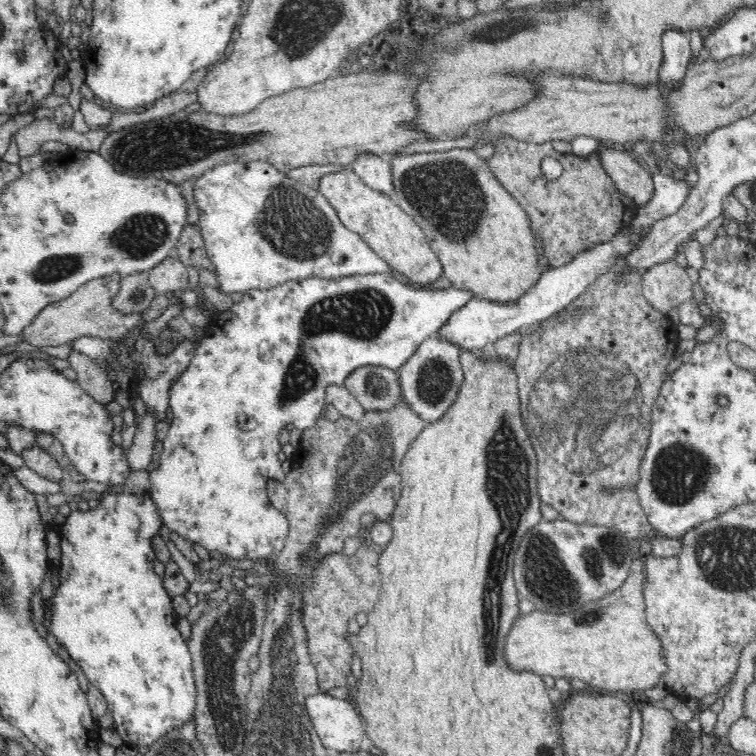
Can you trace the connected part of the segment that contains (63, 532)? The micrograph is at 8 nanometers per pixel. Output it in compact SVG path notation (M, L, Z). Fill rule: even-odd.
M129 491L124 493L108 493L101 500L97 508L81 511L74 506L72 507L69 517L59 529L60 546L62 550L60 568L60 590L55 594L51 602L52 608L46 608L44 605L45 614L50 610L50 616L46 616L46 626L52 634L56 634L56 640L68 651L70 657L78 663L78 666L84 674L88 676L88 681L97 689L108 704L108 712L112 713L114 719L114 730L121 736L125 743L132 743L138 746L152 746L158 744L156 740L167 735L170 730L178 728L180 724L188 722L195 714L196 690L194 690L193 661L189 646L182 639L178 628L176 627L175 609L172 606L172 598L164 588L162 577L159 577L153 571L153 562L156 560L154 549L152 549L151 538L158 534L158 529L163 522L159 515L156 503L151 499L150 494L134 494Z

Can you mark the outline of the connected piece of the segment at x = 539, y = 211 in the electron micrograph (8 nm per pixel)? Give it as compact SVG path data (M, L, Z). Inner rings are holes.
M514 137L495 143L498 146L497 152L491 158L485 160L486 164L490 171L495 174L495 178L500 182L500 185L528 214L534 233L536 233L536 236L540 236L540 248L544 249L543 260L548 260L548 264L552 267L562 266L570 262L580 252L586 251L599 243L610 241L638 214L637 202L634 202L630 196L626 196L616 187L612 178L606 173L603 164L599 161L598 152L590 154L589 158L580 158L572 152L568 154L558 152L551 141L536 144ZM548 156L558 159L558 162L561 162L562 167L564 167L562 175L557 180L548 180L541 172L540 162Z

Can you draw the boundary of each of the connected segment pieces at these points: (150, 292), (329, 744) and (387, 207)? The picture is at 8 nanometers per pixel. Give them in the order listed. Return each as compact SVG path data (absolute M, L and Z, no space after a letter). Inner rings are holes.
M148 271L128 274L120 281L119 291L112 299L112 307L125 315L142 313L149 308L157 294L150 284Z
M328 693L308 696L306 711L313 728L325 748L338 752L360 750L365 723L350 700L340 700Z
M342 170L324 176L317 190L336 210L343 225L360 236L360 239L388 263L392 270L401 274L405 282L414 282L425 287L431 282L436 282L443 274L440 259L430 249L420 225L395 204L393 196L389 197L369 188L353 170Z

